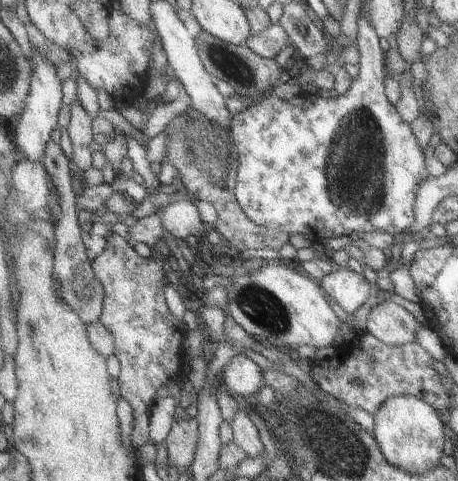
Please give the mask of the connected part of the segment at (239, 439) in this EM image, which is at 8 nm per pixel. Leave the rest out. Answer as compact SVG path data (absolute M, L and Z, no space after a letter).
M242 408L234 417L232 427L234 441L240 445L240 449L244 449L248 453L248 457L262 457L266 453L266 445L260 435L260 429L245 408Z

